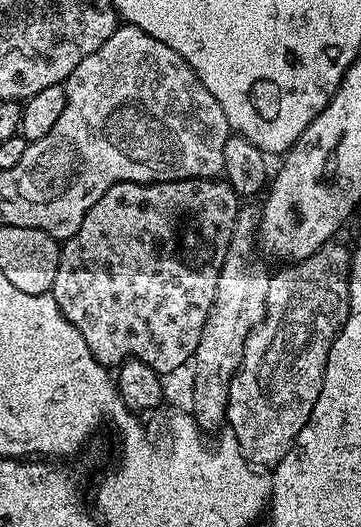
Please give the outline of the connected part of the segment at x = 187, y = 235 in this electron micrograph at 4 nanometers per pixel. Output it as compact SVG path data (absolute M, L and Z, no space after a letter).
M224 179L211 180L176 180L175 182L159 182L158 184L136 184L135 182L123 182L111 186L91 210L83 218L83 226L75 230L71 239L61 244L61 257L59 258L59 271L55 273L52 296L67 322L83 334L83 342L87 342L87 350L106 366L120 366L126 360L138 360L147 362L151 370L168 374L177 372L181 367L192 361L195 350L199 346L199 334L203 334L203 326L207 322L207 314L215 302L215 290L219 282L221 267L225 261L227 250L231 246L231 238L235 230L235 222L239 211L239 197L234 188L226 184Z

